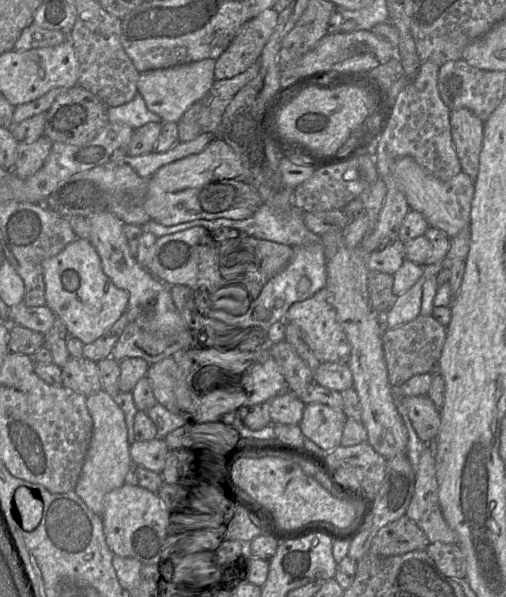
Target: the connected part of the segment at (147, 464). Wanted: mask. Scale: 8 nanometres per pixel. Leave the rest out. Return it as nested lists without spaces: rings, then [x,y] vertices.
[[[156,436],[152,440],[131,443],[129,451],[135,464],[160,473],[167,465],[170,447],[163,437]]]

